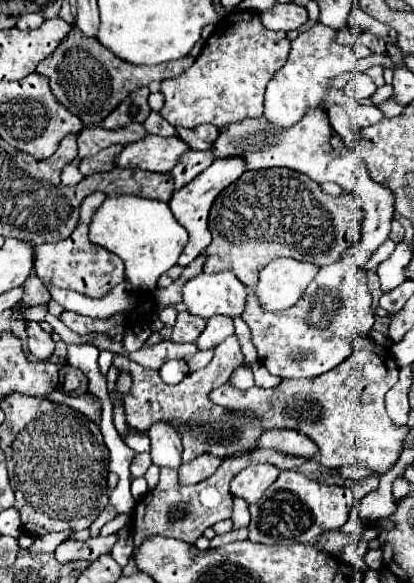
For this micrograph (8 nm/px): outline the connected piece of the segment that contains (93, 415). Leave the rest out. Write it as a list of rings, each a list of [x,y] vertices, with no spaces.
[[[53,390],[47,398],[53,400],[53,402],[63,402],[63,404],[75,408],[75,410],[81,410],[81,412],[83,412],[87,418],[91,418],[95,424],[101,422],[101,400],[99,400],[97,396],[93,396],[91,392],[71,398],[71,396],[63,394],[61,390]]]

